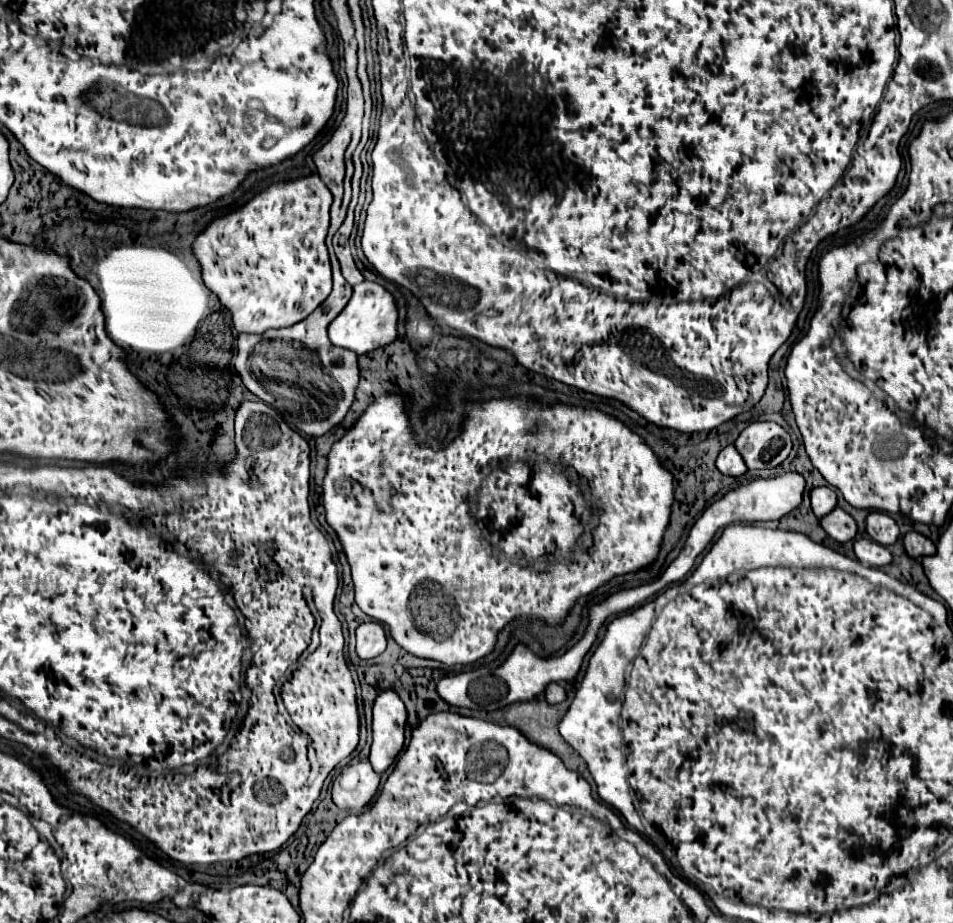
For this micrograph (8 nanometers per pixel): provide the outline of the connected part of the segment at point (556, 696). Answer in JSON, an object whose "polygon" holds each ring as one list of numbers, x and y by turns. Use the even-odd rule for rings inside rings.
{"polygon":[[551,683,551,685,547,685,547,689,545,689,545,697,547,697,547,701,549,701,551,705,557,705,557,703,563,703,563,701,565,701,567,693,565,693,565,689,563,689,561,685]]}

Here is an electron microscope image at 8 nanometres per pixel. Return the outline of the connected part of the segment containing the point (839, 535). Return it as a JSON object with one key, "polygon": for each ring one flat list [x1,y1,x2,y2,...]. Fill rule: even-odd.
{"polygon":[[835,507,829,515,825,515,821,519,821,527,839,543,847,543,857,535,855,519,849,513,845,513,841,507]]}

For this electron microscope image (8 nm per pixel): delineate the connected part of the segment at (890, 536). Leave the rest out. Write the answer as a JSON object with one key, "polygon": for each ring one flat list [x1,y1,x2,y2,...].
{"polygon":[[871,511,865,519,867,523,867,533,873,541,881,543,881,545,891,545,897,541,899,537,899,527,897,523,887,515,887,513,879,513,879,511]]}

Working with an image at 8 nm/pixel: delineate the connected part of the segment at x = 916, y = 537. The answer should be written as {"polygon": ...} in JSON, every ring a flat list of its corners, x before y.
{"polygon":[[911,531,903,537,903,547,905,547,907,555,913,559,921,559,925,555,935,555,935,543,915,531]]}

